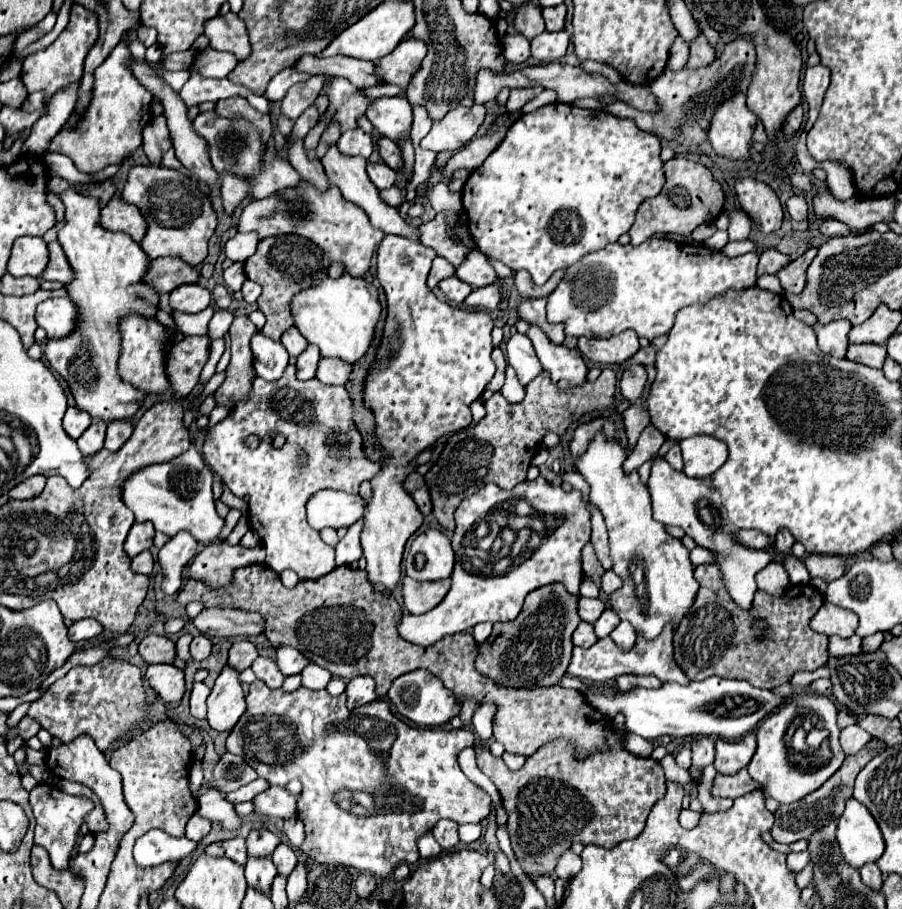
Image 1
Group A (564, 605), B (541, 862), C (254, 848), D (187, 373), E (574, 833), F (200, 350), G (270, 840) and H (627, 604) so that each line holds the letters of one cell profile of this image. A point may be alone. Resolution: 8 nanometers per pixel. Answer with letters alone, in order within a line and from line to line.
A
B E
C G
D F
H

